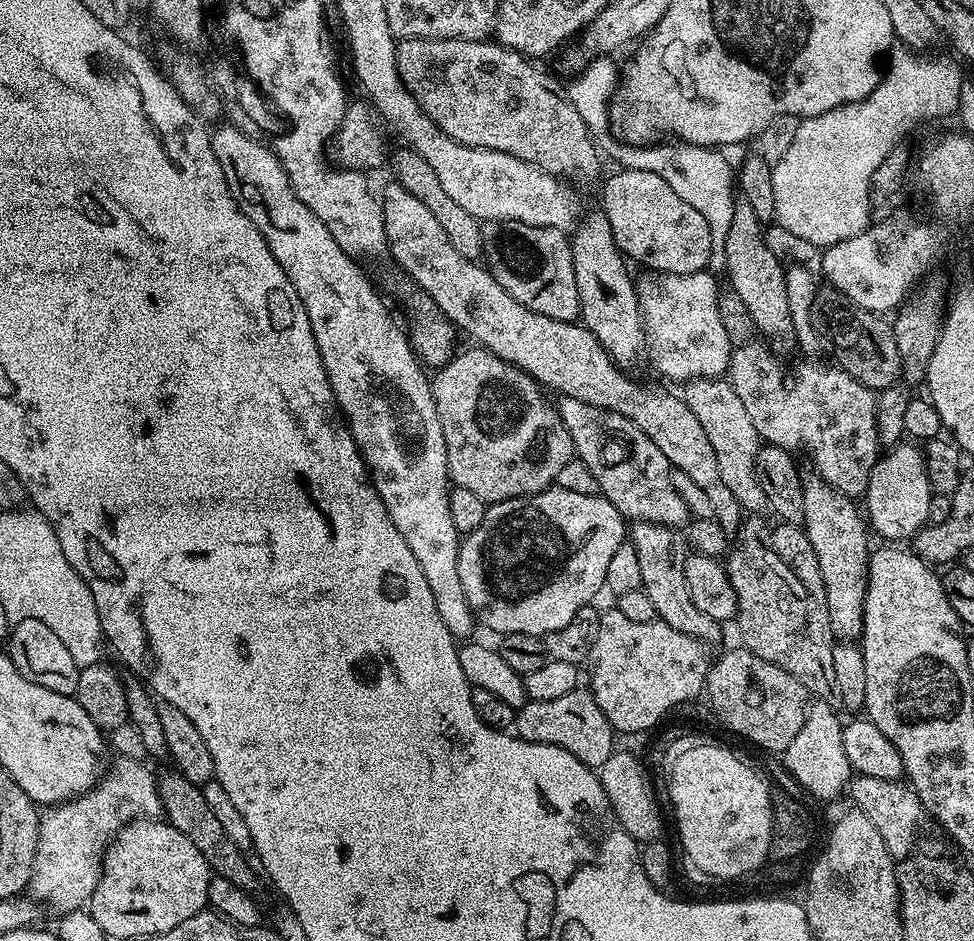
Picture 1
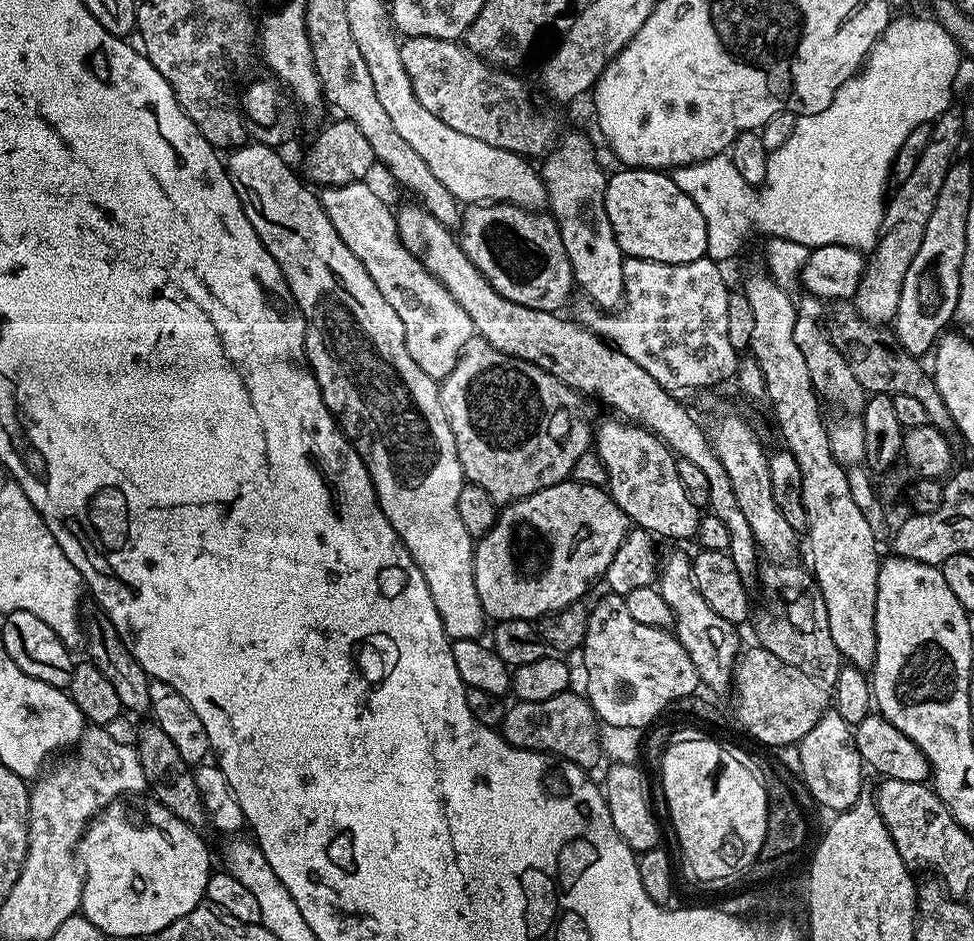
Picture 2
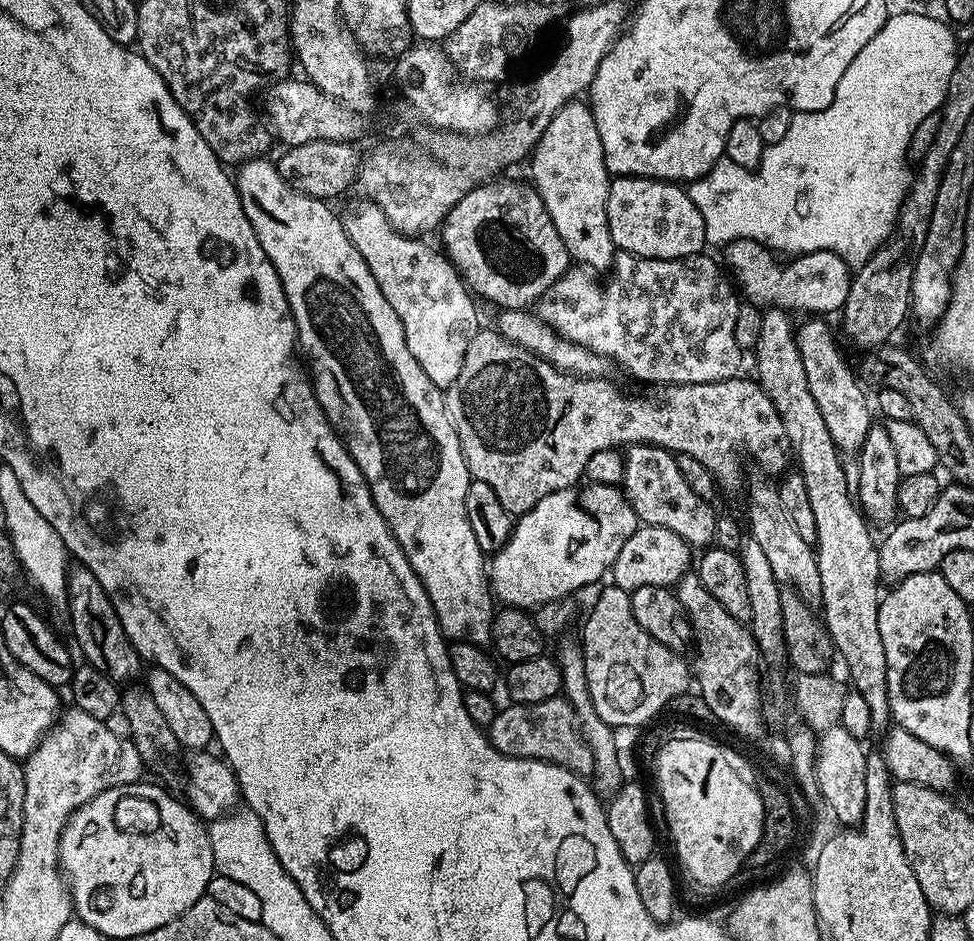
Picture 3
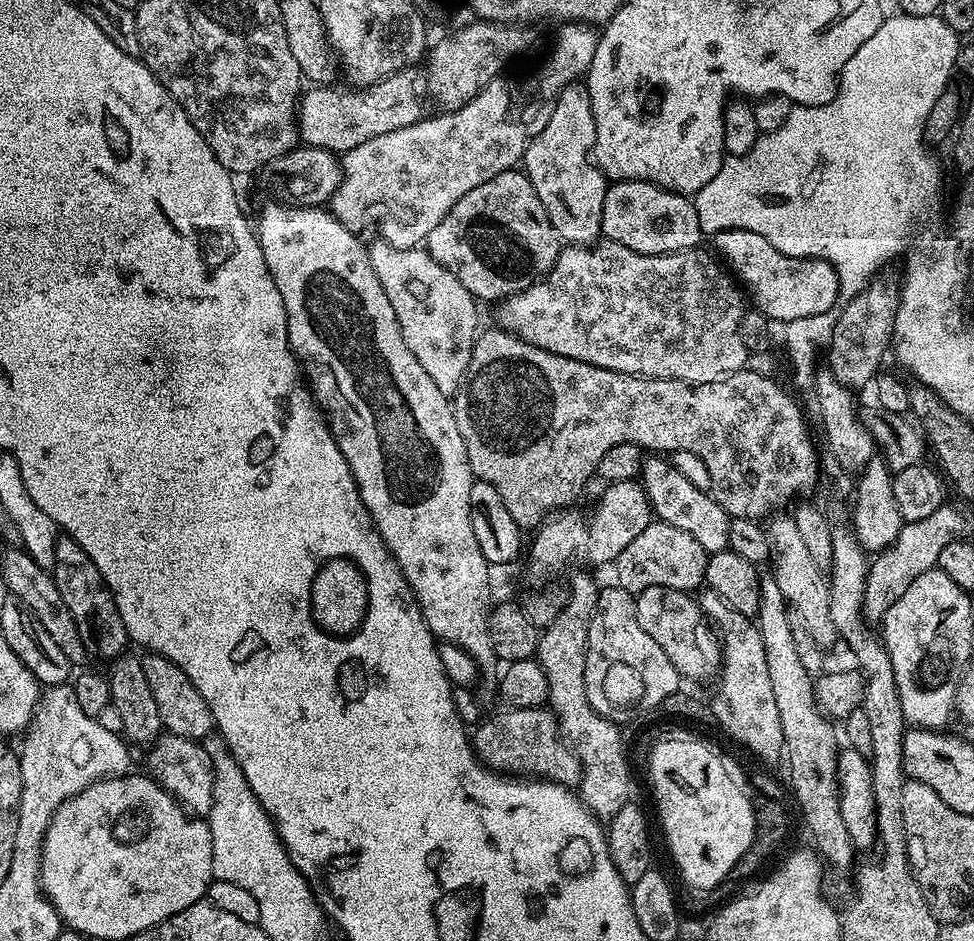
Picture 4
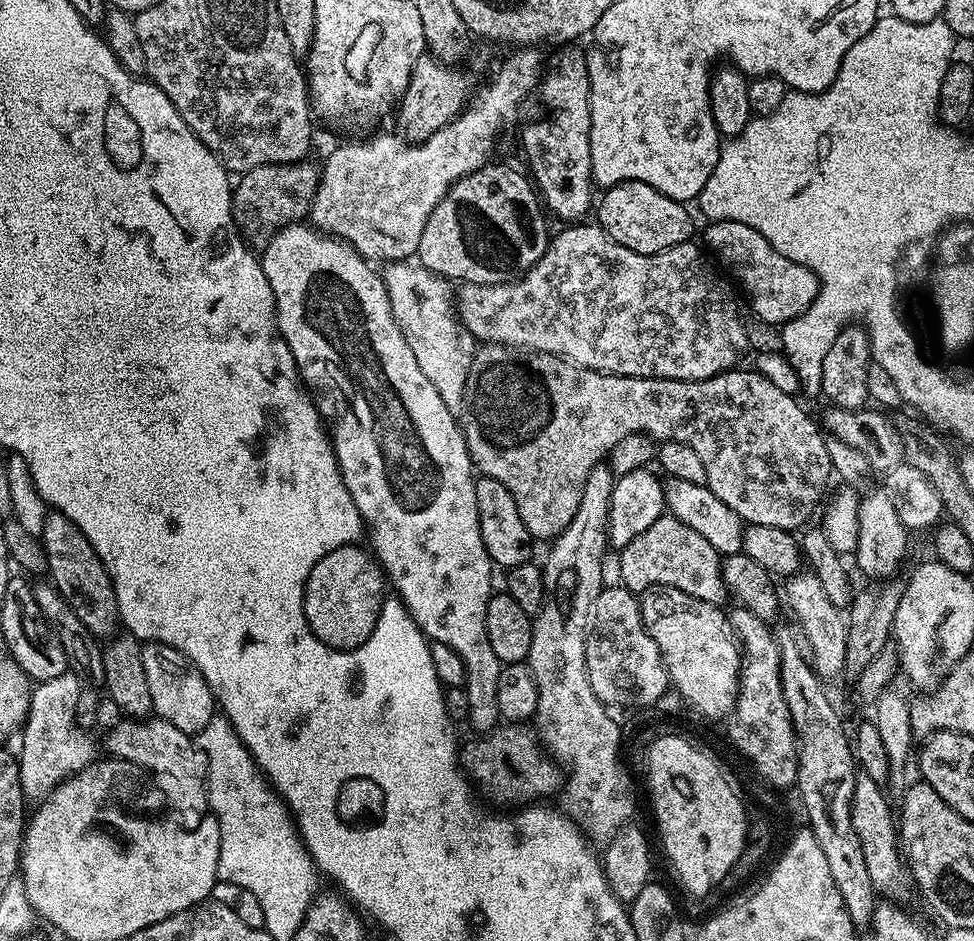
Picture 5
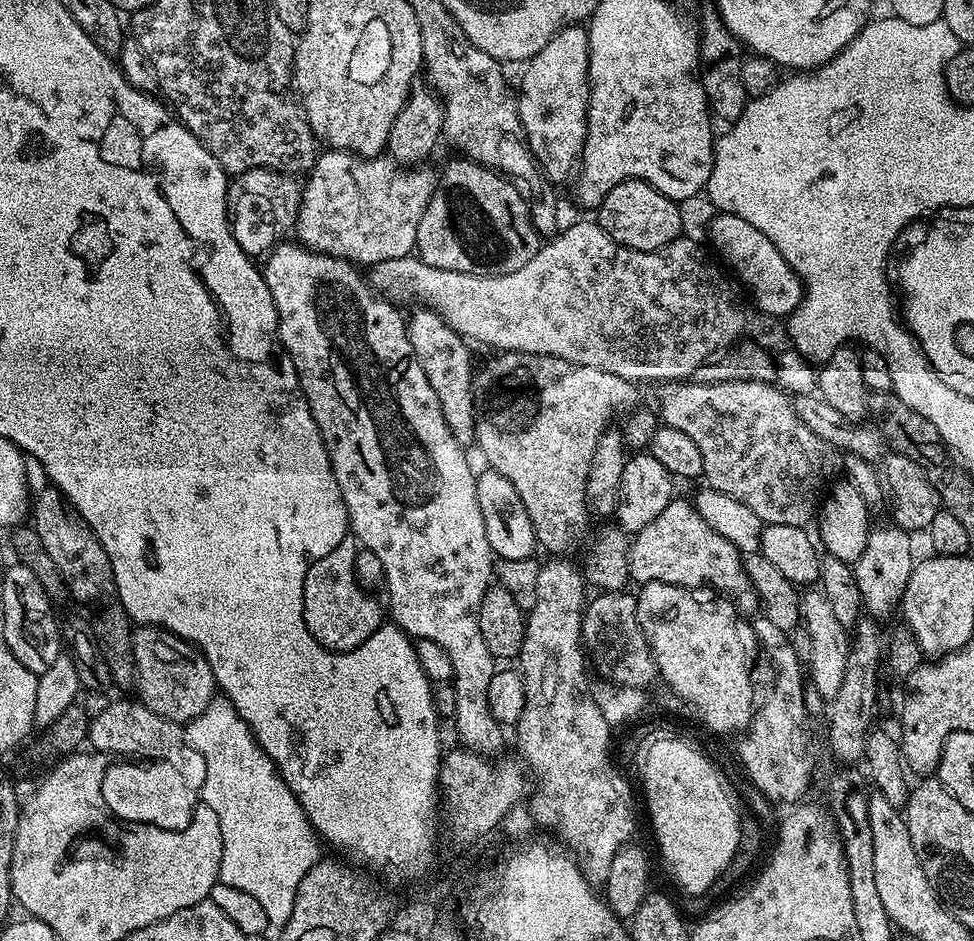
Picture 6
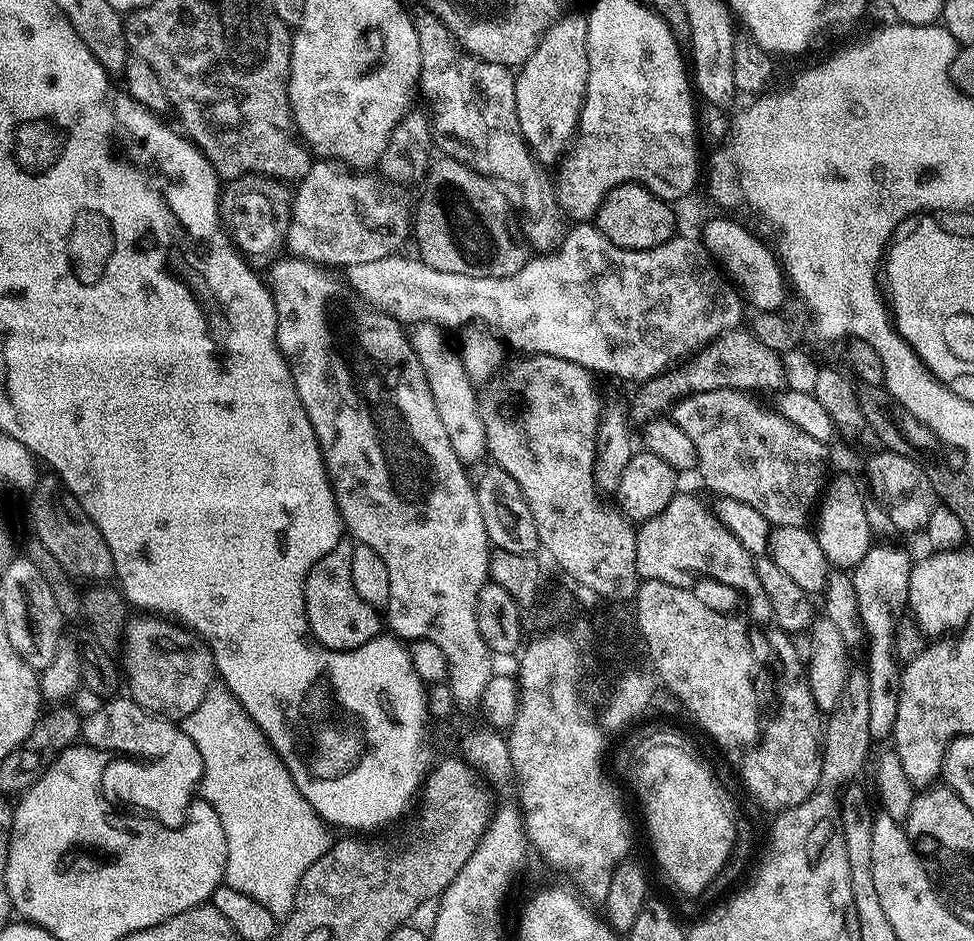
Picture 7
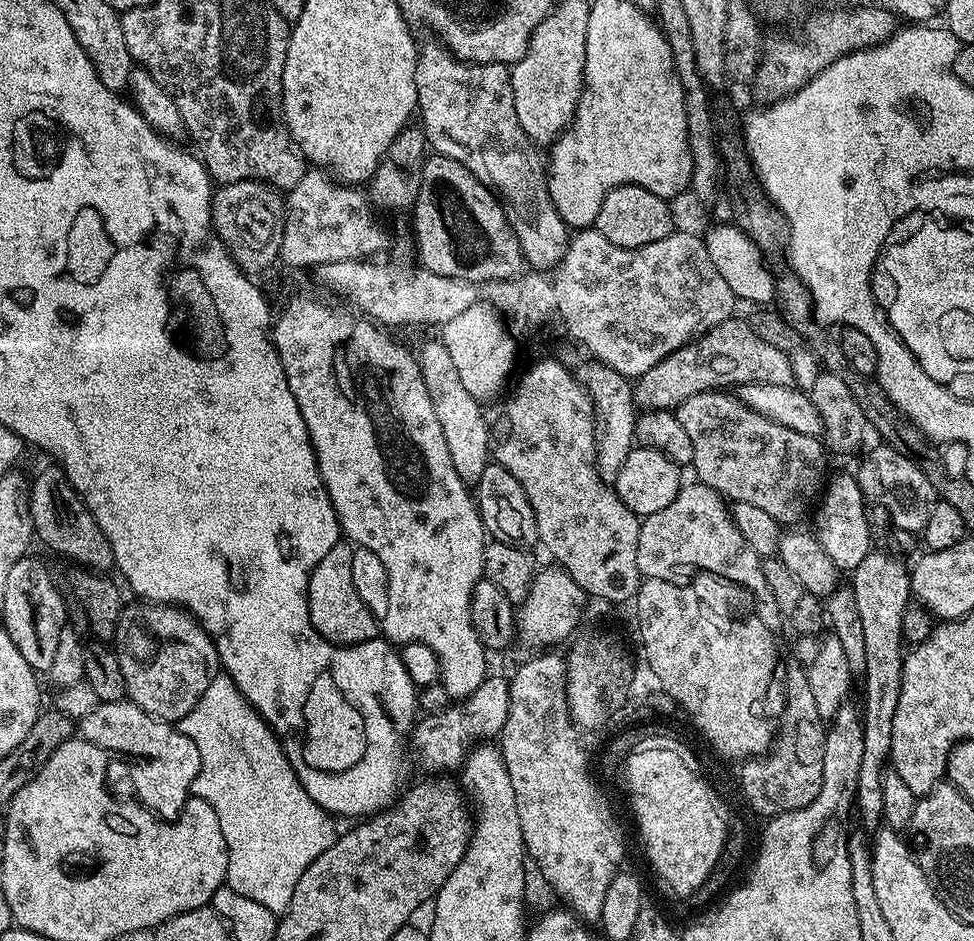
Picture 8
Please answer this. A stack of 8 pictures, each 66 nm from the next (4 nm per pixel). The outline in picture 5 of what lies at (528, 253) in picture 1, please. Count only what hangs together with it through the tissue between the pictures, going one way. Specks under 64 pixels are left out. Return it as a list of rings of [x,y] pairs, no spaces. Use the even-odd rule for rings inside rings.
[[[489,162],[476,172],[454,181],[452,188],[434,207],[422,231],[418,251],[420,263],[449,282],[460,280],[464,284],[502,284],[530,271],[548,248],[550,231],[544,221],[546,212],[541,197],[533,181],[525,173],[524,176],[508,164]]]

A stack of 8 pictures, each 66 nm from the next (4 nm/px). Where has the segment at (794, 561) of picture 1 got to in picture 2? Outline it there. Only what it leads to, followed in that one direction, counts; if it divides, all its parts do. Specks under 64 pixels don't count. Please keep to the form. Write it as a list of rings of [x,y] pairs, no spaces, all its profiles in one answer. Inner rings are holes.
[[[776,562],[768,567],[762,572],[764,604],[768,609],[757,611],[754,616],[759,647],[776,654],[783,662],[802,670],[821,684],[835,685],[842,657],[830,635],[830,618],[826,618],[826,602],[816,585],[816,577],[807,567],[799,568],[796,562]]]

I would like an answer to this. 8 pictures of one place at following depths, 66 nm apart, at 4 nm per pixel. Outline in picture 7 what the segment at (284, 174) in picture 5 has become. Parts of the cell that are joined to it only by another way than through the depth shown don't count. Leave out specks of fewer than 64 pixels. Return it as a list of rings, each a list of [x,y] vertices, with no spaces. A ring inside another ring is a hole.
[[[255,174],[240,176],[223,185],[220,214],[228,235],[232,237],[233,244],[240,249],[245,257],[268,256],[279,244],[281,246],[285,243],[288,229],[291,226],[293,193],[293,189],[285,181],[276,180],[273,176],[257,176]]]

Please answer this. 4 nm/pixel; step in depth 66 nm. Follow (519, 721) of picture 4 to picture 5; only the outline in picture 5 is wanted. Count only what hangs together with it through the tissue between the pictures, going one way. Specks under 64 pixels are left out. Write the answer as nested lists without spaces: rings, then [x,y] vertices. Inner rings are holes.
[[[504,722],[473,737],[459,745],[458,759],[469,781],[477,789],[484,788],[486,795],[516,804],[512,806],[524,806],[532,801],[543,801],[543,796],[555,797],[561,791],[565,773],[548,755],[539,735],[527,723]]]

